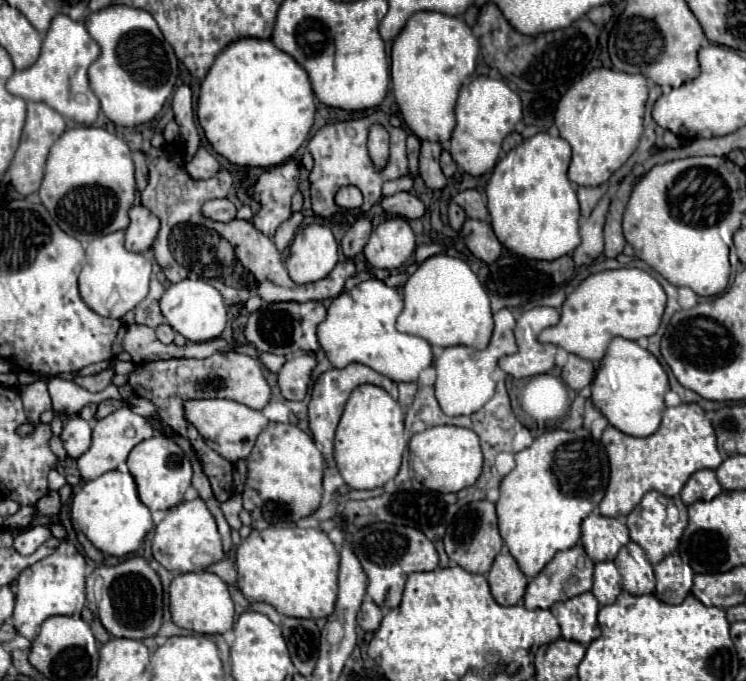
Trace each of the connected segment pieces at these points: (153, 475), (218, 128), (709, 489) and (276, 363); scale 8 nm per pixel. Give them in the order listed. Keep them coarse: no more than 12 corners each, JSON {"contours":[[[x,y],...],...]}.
{"contours":[[[165,435],[127,457],[149,511],[175,507],[191,485],[191,461]],[[239,39],[201,83],[199,125],[239,167],[275,167],[315,119],[307,71]],[[701,469],[681,489],[685,505],[721,493],[713,469]],[[261,355],[269,371],[277,373],[283,367],[285,357]]]}

